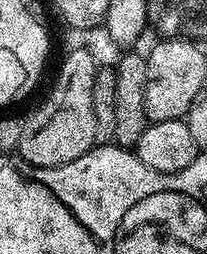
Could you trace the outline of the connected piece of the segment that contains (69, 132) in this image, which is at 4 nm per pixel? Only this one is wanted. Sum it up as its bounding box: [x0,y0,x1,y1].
[17,50,99,172]

